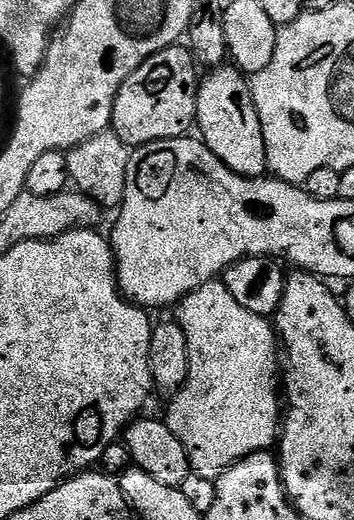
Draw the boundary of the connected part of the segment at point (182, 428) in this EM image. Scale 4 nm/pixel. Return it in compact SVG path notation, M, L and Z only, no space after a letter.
M220 278L186 294L186 298L175 305L175 312L175 323L180 324L182 334L186 334L190 370L180 393L171 397L166 423L174 430L178 442L186 446L192 470L202 478L215 480L231 464L255 452L267 452L277 443L282 431L282 360L278 355L278 337L273 321L245 310Z

